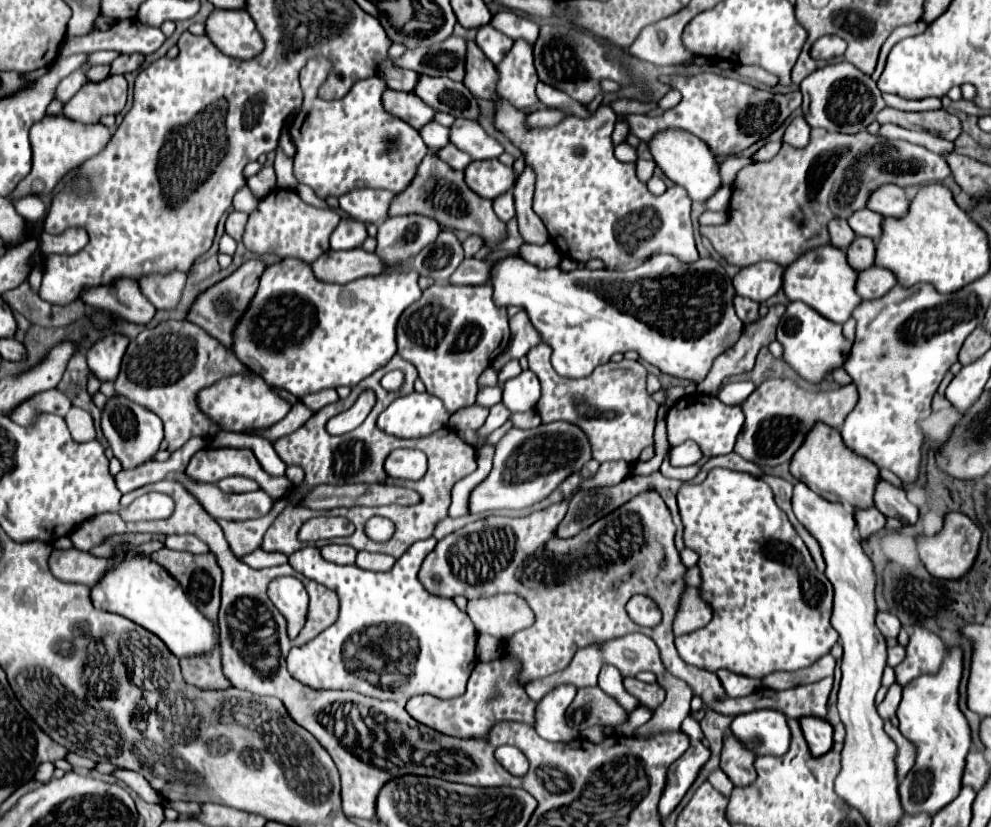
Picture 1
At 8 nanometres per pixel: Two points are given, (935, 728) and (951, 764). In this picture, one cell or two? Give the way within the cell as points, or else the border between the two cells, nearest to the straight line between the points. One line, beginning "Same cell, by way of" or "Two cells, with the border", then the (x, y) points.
Same cell, by way of (942, 744)

